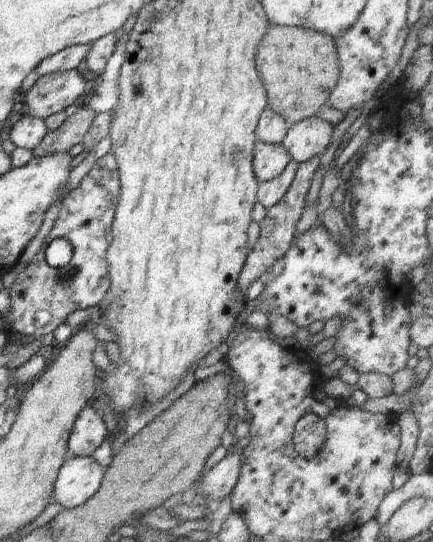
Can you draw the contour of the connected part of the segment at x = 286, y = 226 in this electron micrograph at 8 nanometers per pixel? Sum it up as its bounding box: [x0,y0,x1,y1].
[237,157,320,293]

